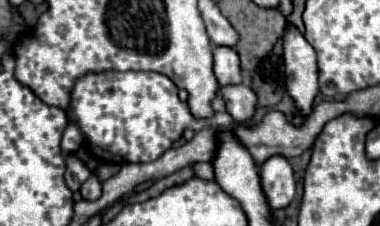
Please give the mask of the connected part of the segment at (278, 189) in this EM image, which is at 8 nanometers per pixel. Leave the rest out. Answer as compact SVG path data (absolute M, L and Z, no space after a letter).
M269 158L259 168L261 188L271 210L281 210L289 206L295 196L295 178L287 158Z

